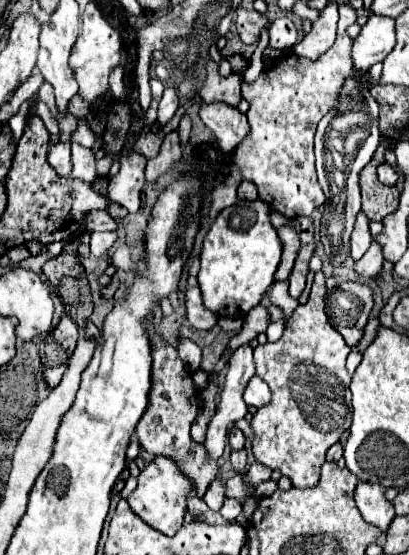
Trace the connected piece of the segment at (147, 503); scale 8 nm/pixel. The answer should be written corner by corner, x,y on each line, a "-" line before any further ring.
155,456
149,466
145,466
137,478
137,488
129,494
127,502
133,508
133,512
145,520
151,528
173,536
175,532
179,532
179,528
183,526
183,518
187,514
187,500
189,496
195,496
195,484
193,480
189,480
179,464
169,458
169,456

